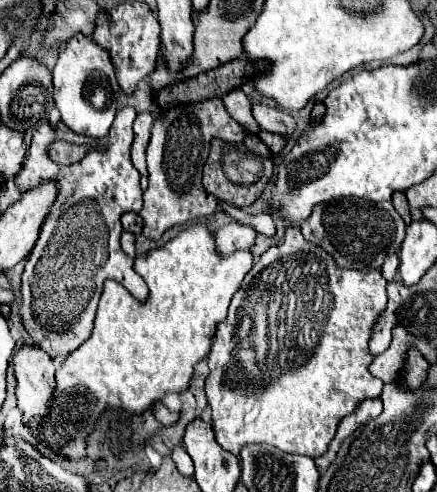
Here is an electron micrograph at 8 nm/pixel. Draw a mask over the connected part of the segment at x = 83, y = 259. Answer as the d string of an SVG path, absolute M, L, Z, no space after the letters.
M133 107L119 109L107 135L107 151L93 149L73 165L53 163L47 153L49 145L57 139L71 143L89 143L91 139L73 133L63 121L59 121L55 127L49 121L43 121L37 125L29 147L29 157L17 173L17 185L21 193L23 189L29 189L31 185L45 179L59 181L59 197L55 199L55 205L43 223L41 235L27 257L21 283L21 317L25 329L53 359L67 357L91 335L105 279L123 283L139 301L145 301L149 295L147 283L133 271L133 259L123 253L119 245L123 231L121 215L127 211L141 211L139 171L133 167L129 157L135 115L137 113Z

